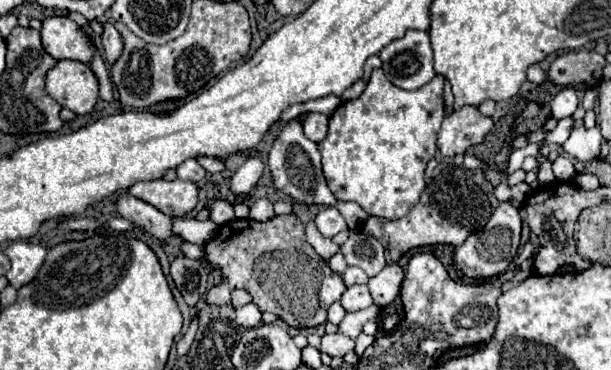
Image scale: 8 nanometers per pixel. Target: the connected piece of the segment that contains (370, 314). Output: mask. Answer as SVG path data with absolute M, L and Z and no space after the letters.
M372 305L368 309L362 309L362 311L354 311L354 313L348 313L340 325L338 325L338 331L350 339L356 339L360 333L362 333L362 327L364 323L368 321L376 321L380 315L380 307Z

